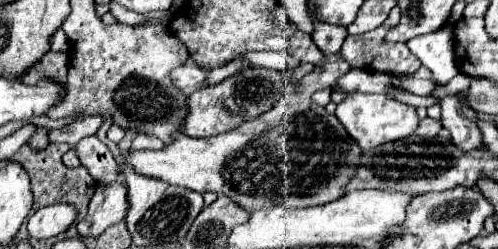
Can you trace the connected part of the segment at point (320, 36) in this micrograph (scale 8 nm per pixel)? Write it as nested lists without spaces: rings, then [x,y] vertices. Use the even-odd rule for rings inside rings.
[[[313,18],[313,42],[327,54],[327,60],[323,64],[315,66],[315,72],[303,76],[299,92],[291,92],[279,102],[273,110],[265,112],[263,116],[243,122],[241,126],[233,128],[231,132],[211,136],[211,138],[189,138],[189,136],[175,136],[171,144],[167,144],[163,150],[141,150],[127,156],[127,164],[131,164],[139,174],[161,178],[174,186],[181,186],[195,190],[199,194],[203,192],[215,192],[225,194],[231,200],[235,200],[239,206],[243,206],[249,212],[255,212],[259,208],[269,208],[275,204],[287,204],[287,206],[321,206],[333,200],[339,200],[345,196],[345,184],[355,176],[355,168],[359,168],[359,160],[363,150],[359,144],[351,140],[343,124],[325,112],[325,108],[311,102],[311,94],[323,86],[333,86],[343,74],[351,70],[351,66],[345,60],[339,60],[339,48],[347,36],[347,28],[339,24],[323,24],[323,20]]]

